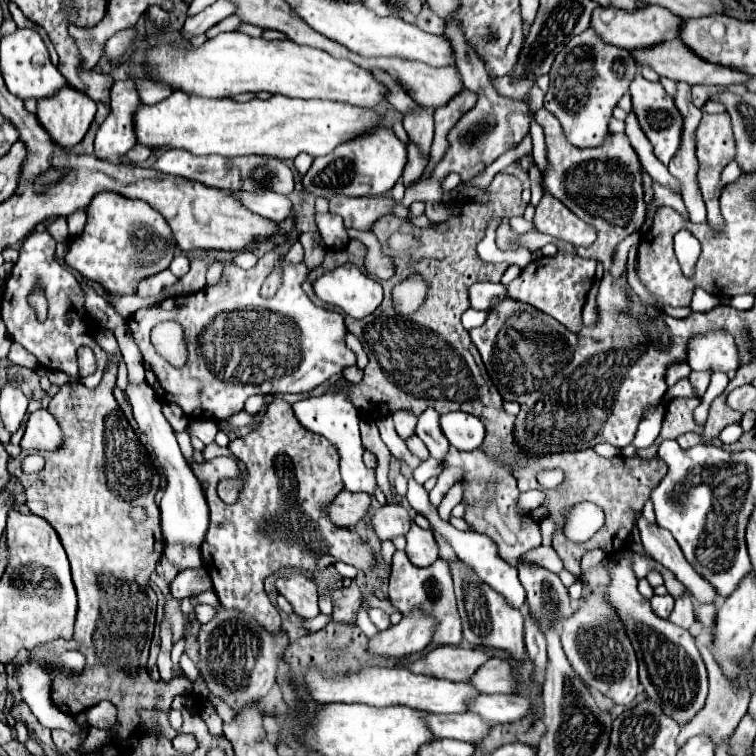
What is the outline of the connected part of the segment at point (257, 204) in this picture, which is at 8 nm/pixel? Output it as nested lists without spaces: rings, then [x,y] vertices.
[[[236,193],[236,197],[250,211],[254,211],[262,217],[268,217],[276,223],[294,217],[292,201],[284,195],[278,195],[278,193]]]

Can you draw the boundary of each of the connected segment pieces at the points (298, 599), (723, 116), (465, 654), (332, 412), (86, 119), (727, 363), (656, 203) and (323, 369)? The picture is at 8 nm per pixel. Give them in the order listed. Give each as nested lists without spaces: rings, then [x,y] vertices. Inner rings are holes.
[[[292,571],[276,578],[276,589],[294,607],[298,617],[316,617],[318,611],[318,591],[316,583],[306,574]]]
[[[704,113],[696,131],[694,131],[694,139],[696,139],[696,157],[698,157],[698,163],[700,163],[698,183],[700,183],[702,197],[704,197],[706,209],[708,209],[708,223],[714,231],[720,231],[724,227],[724,219],[722,219],[720,209],[718,209],[720,175],[722,175],[722,169],[734,159],[734,153],[736,153],[734,135],[732,135],[732,127],[730,127],[730,115],[728,113],[720,113],[720,115]]]
[[[434,647],[416,663],[408,665],[410,671],[432,675],[438,679],[450,681],[468,681],[478,667],[482,667],[490,655],[480,649],[462,649],[462,647]]]
[[[336,389],[332,393],[324,393],[318,397],[308,397],[302,401],[296,401],[292,405],[292,413],[298,419],[298,423],[302,427],[306,427],[312,433],[318,433],[322,437],[326,437],[338,451],[340,457],[340,473],[342,473],[342,481],[344,481],[344,489],[346,491],[366,491],[366,493],[374,494],[376,487],[376,477],[374,471],[368,471],[364,467],[362,455],[364,455],[364,447],[360,441],[360,431],[358,431],[358,409],[350,403],[348,391],[346,389]]]
[[[66,85],[58,97],[38,101],[36,111],[38,123],[46,129],[50,141],[62,149],[70,149],[84,139],[94,115],[96,103],[70,85]]]
[[[710,331],[698,335],[688,345],[688,361],[694,371],[730,371],[738,369],[738,349],[728,331]]]
[[[653,181],[653,190],[654,199],[647,210],[647,216],[655,213],[662,205],[668,205],[668,207],[674,207],[684,219],[688,219],[688,217],[686,217],[686,207],[684,207],[680,195],[676,195],[676,193],[674,193],[672,189],[668,189],[668,187],[658,185],[656,181]]]
[[[270,251],[248,271],[234,263],[226,263],[224,275],[228,277],[228,285],[170,297],[150,309],[134,313],[128,327],[142,353],[148,385],[156,393],[170,393],[172,401],[180,405],[188,417],[218,421],[242,411],[244,401],[250,395],[270,395],[272,381],[284,373],[300,375],[300,385],[296,385],[294,377],[292,393],[308,393],[332,375],[356,365],[356,355],[344,341],[346,327],[342,315],[316,307],[302,291],[300,285],[308,275],[304,263],[284,267],[284,283],[276,297],[260,297],[266,275],[280,261],[282,257],[276,251]],[[160,321],[178,321],[186,331],[188,361],[180,369],[160,359],[150,343],[150,329]]]

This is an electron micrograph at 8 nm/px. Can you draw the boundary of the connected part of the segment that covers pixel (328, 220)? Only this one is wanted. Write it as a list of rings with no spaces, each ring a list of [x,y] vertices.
[[[332,213],[316,215],[316,225],[318,225],[318,231],[320,231],[324,243],[328,245],[328,249],[344,249],[350,243],[342,217],[332,215]]]

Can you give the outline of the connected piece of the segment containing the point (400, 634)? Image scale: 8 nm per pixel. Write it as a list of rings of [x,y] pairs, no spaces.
[[[412,613],[412,617],[402,617],[398,625],[370,637],[368,651],[380,657],[404,659],[424,651],[430,643],[430,633],[434,633],[434,619],[422,617],[422,613]]]

